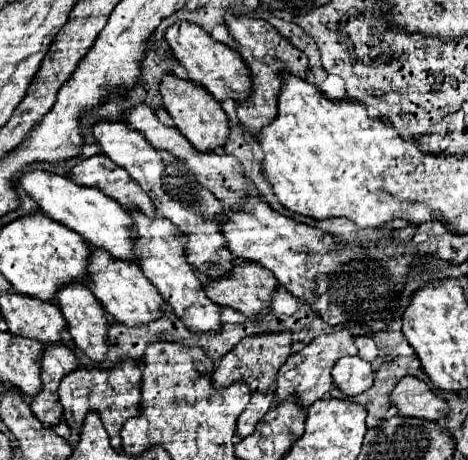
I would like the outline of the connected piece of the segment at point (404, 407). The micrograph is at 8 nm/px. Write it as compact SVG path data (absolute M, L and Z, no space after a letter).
M403 377L391 393L391 405L399 409L401 417L417 417L439 421L449 413L449 405L431 393L431 389L417 377Z

